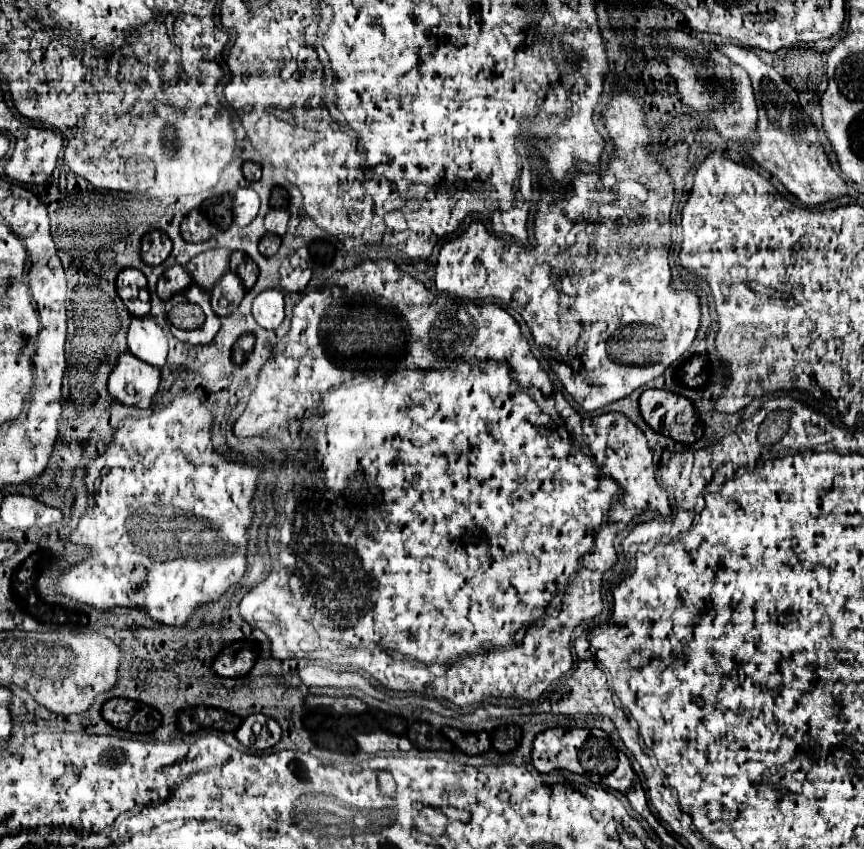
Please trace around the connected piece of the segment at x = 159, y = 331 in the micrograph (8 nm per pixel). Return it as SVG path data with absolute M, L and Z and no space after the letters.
M132 317L128 329L128 349L136 357L162 367L168 355L168 339L164 335L164 329L150 317Z

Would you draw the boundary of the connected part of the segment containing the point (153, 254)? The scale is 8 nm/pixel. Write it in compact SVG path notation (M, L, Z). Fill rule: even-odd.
M148 231L142 237L142 259L148 265L160 265L172 251L172 241L164 231Z

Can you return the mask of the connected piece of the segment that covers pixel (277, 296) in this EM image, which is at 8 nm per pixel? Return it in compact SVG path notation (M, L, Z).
M282 289L262 291L254 299L252 315L260 327L276 329L284 319L284 291Z

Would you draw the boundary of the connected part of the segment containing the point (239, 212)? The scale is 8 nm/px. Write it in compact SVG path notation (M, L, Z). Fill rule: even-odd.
M250 187L238 189L234 195L234 217L238 225L248 225L256 215L258 215L260 199L258 193L252 191Z

